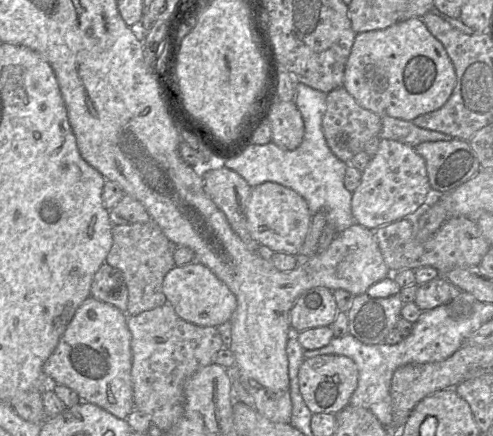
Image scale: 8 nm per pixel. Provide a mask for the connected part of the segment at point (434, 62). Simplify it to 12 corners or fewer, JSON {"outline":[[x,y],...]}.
{"outline":[[420,18],[356,34],[342,83],[405,121],[440,109],[451,59]]}

